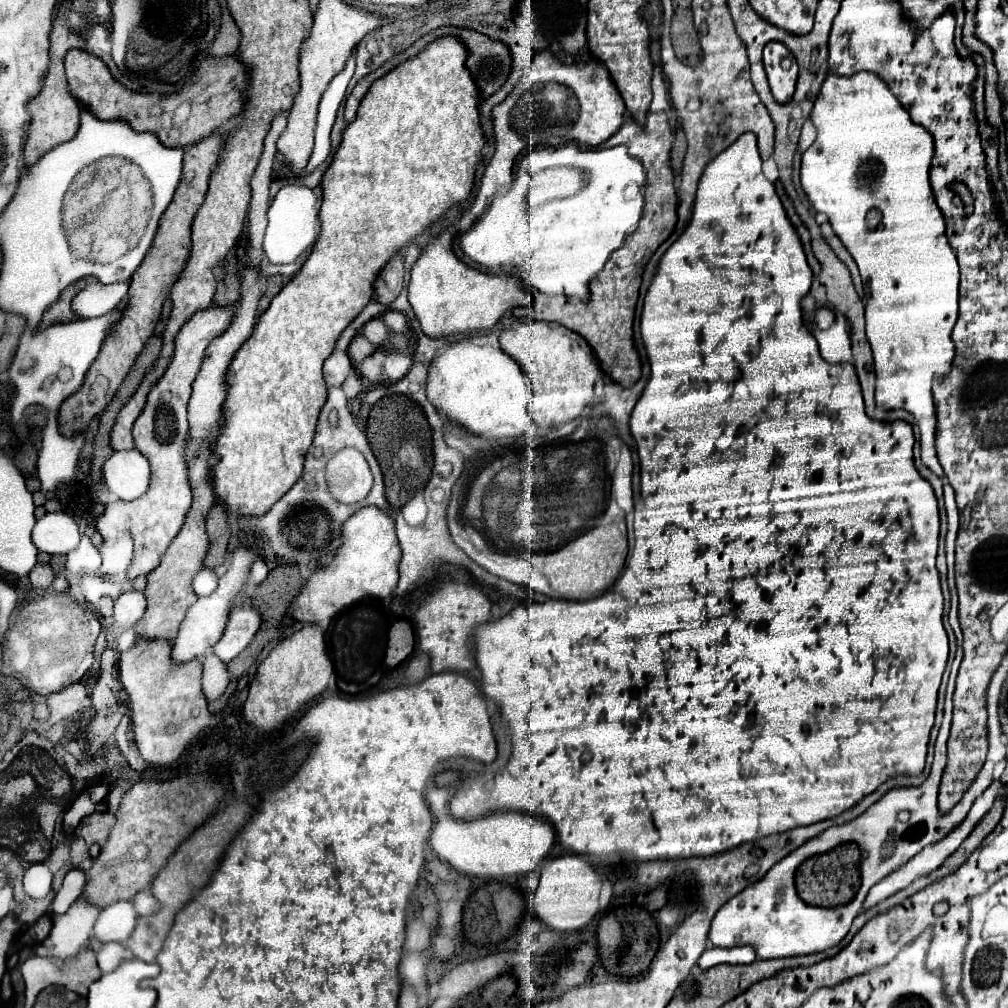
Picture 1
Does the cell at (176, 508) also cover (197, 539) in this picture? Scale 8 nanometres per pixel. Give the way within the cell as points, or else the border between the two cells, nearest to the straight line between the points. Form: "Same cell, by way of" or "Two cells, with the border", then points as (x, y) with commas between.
Two cells, with the border (146, 576), (161, 563), (162, 557), (175, 539), (175, 536), (181, 531), (185, 518), (191, 509), (192, 490), (188, 475), (189, 459)

